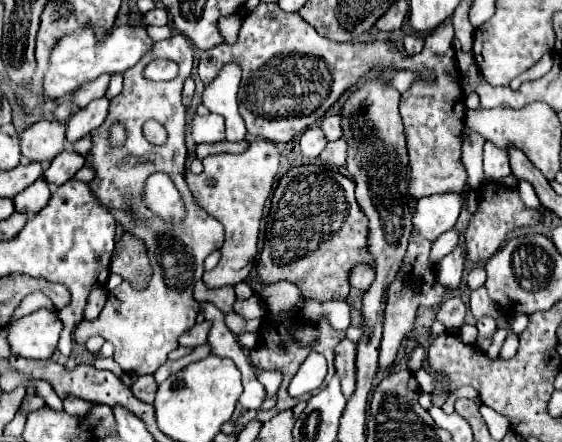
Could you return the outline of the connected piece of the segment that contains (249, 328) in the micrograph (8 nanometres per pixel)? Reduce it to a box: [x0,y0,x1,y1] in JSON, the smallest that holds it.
[225,312,261,334]

